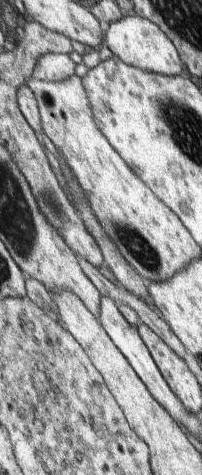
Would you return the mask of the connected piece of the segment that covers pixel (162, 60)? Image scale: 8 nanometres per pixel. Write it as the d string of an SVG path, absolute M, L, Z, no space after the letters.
M125 16L106 27L105 44L109 50L127 64L166 76L186 74L186 66L179 55L178 48L169 36L153 22L141 16Z

